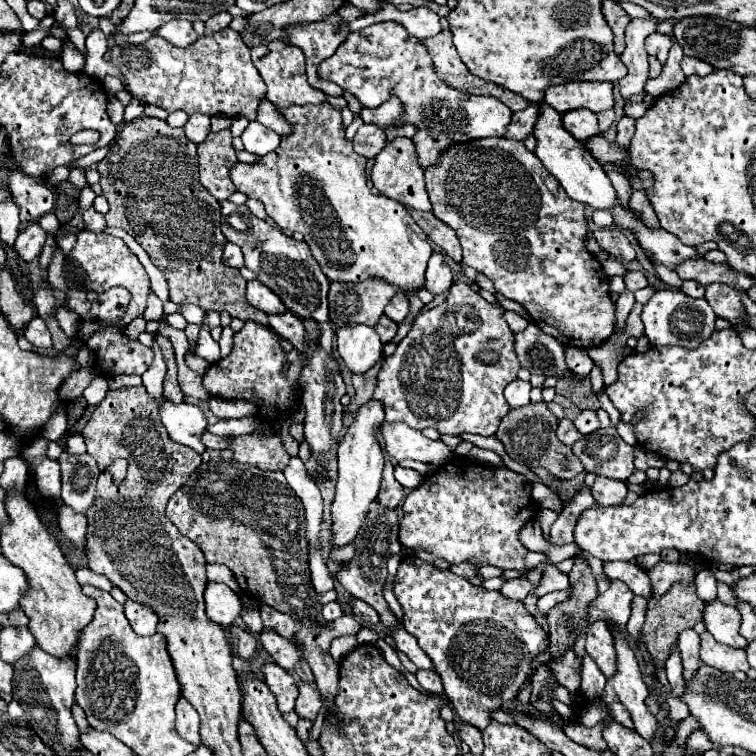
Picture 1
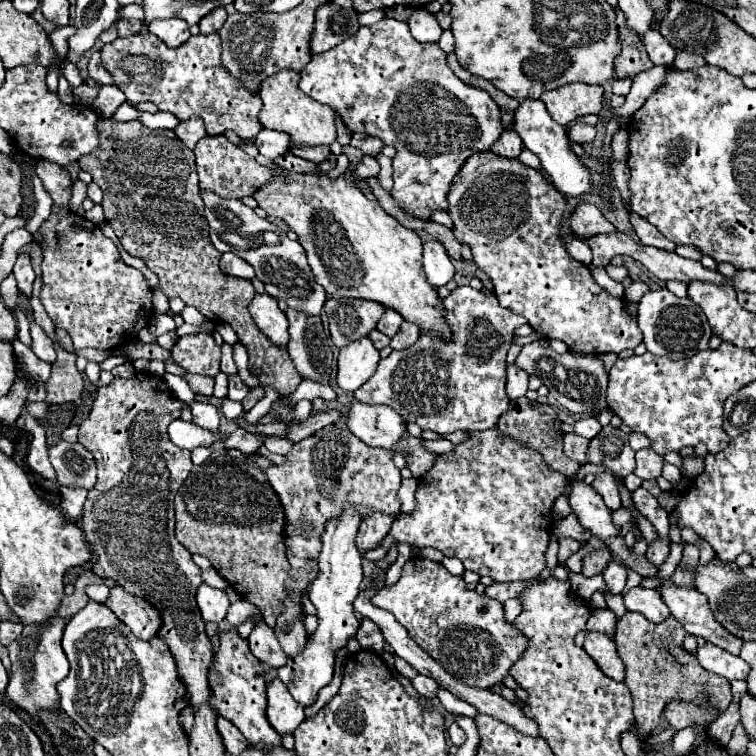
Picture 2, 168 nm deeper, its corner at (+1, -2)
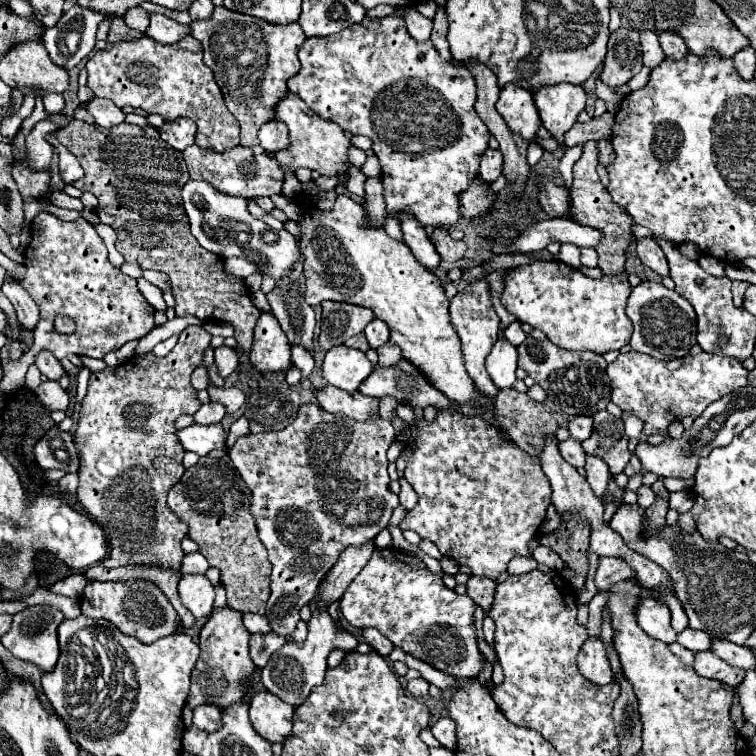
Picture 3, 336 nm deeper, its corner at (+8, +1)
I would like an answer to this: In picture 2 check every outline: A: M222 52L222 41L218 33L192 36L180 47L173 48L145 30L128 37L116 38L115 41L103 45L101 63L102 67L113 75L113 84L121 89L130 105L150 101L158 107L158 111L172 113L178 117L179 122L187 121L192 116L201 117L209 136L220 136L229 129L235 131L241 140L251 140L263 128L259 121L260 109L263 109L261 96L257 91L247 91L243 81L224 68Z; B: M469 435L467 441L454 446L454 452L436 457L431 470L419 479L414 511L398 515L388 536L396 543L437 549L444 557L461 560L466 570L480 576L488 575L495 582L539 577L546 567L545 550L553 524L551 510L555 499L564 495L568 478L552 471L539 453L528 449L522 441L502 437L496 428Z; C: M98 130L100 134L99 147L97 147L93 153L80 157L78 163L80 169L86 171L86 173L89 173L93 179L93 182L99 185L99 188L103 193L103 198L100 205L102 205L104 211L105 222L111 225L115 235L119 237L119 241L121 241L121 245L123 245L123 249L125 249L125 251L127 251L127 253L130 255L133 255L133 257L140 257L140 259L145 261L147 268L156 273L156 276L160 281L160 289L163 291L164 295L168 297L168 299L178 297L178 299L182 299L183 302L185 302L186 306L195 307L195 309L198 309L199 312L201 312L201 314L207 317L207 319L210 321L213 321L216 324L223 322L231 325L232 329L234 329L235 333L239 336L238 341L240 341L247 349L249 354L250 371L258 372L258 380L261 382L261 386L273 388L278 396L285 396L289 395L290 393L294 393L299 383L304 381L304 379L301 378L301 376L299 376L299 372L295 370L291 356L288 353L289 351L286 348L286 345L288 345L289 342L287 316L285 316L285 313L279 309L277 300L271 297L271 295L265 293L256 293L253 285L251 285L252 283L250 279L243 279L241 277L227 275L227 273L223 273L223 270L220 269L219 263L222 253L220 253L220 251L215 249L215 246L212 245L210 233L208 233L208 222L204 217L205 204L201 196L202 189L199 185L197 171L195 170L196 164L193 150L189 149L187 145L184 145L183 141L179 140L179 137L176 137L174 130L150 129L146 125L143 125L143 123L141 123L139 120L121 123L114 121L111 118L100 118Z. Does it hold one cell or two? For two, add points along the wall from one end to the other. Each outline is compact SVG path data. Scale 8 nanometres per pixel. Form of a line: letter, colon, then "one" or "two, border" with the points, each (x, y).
A: one
B: one
C: two, border (255, 292), (247, 306), (248, 313), (256, 326), (273, 343), (285, 346)

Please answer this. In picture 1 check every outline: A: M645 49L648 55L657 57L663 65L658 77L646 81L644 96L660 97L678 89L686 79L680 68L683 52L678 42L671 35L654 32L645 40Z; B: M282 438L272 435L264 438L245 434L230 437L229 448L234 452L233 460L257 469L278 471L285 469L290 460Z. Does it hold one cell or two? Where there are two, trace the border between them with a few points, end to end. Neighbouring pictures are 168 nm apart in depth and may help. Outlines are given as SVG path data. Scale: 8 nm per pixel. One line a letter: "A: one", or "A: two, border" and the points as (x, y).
A: two, border (672, 37), (672, 46), (663, 64)
B: one

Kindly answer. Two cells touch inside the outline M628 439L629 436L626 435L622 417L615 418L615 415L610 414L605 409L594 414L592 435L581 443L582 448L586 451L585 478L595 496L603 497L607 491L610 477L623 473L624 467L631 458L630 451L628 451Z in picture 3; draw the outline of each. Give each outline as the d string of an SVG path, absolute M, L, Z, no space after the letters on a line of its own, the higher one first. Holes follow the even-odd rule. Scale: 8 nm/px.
M604 409L594 414L592 435L581 443L586 453L599 457L608 465L611 477L615 477L623 473L631 458L628 439L622 417L615 418Z
M586 453L584 469L586 469L586 481L592 488L595 496L603 497L611 477L608 465L599 457L594 456L594 454Z

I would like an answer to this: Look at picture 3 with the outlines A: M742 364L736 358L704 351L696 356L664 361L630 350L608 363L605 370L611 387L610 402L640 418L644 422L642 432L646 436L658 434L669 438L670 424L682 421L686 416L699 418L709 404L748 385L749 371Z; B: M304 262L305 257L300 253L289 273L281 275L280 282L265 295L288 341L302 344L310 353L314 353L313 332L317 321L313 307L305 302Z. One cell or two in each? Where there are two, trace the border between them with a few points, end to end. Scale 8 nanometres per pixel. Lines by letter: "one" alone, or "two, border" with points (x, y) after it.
A: one
B: one

